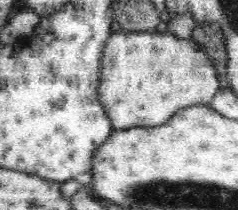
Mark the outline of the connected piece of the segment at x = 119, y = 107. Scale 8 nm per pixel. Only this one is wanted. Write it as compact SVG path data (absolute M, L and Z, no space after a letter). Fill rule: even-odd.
M169 32L112 34L105 44L99 70L99 101L115 128L159 126L188 106L213 100L220 89L210 58L192 44Z

